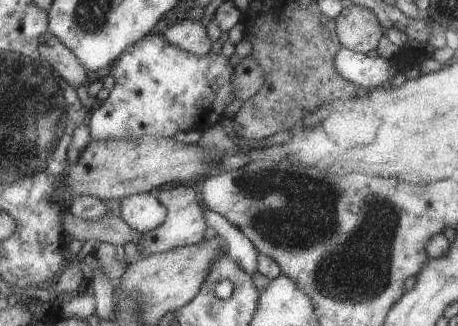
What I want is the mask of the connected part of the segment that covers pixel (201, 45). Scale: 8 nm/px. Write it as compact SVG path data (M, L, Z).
M184 19L168 28L163 35L171 44L203 56L211 50L211 38L202 22Z

